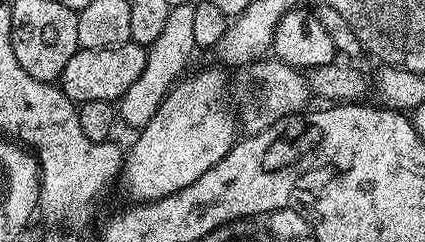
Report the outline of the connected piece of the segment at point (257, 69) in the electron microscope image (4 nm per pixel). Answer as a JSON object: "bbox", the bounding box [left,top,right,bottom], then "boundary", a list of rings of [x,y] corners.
{"bbox":[234,58,310,134],"boundary":[[[275,58],[255,60],[253,64],[247,65],[246,70],[237,71],[234,76],[234,104],[243,131],[248,134],[264,132],[283,116],[294,116],[305,111],[309,107],[308,96],[310,89],[307,75],[301,69],[291,68]]]}

